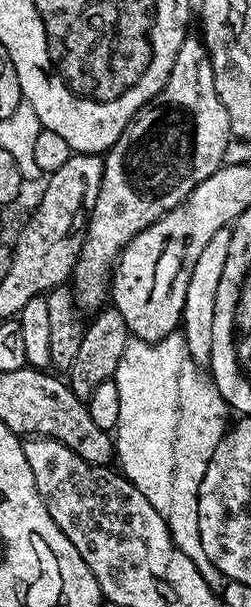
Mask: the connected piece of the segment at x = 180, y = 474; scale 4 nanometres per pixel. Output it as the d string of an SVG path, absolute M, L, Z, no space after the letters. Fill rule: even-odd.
M183 332L166 335L160 341L129 340L126 351L122 351L122 363L116 368L115 382L118 387L118 423L114 430L114 453L119 468L150 504L154 511L162 515L174 543L198 567L210 588L220 591L226 584L226 578L214 563L206 557L202 547L202 535L198 535L198 495L206 467L230 428L230 410L216 390L215 385L202 374L201 366L194 363Z

